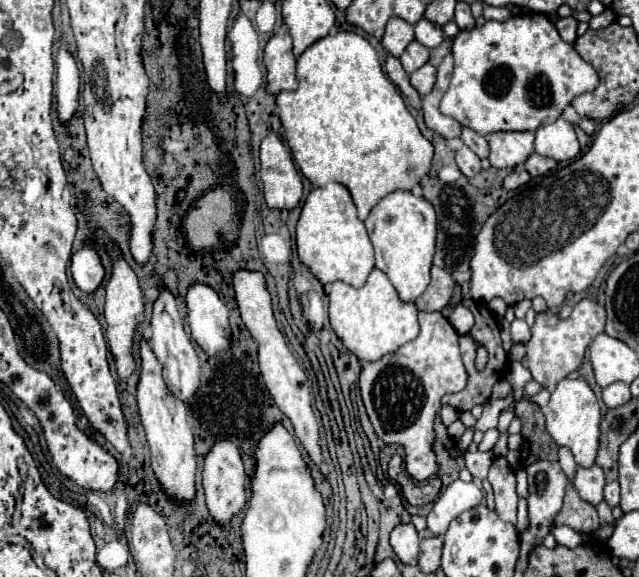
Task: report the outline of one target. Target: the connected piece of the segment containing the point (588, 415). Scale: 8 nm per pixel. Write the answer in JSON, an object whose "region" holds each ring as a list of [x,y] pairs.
{"region":[[[561,379],[557,389],[551,393],[547,407],[543,409],[547,431],[555,439],[557,445],[565,445],[571,449],[577,465],[591,467],[595,463],[597,447],[599,447],[599,421],[601,421],[601,407],[595,393],[587,385],[585,379]]]}

